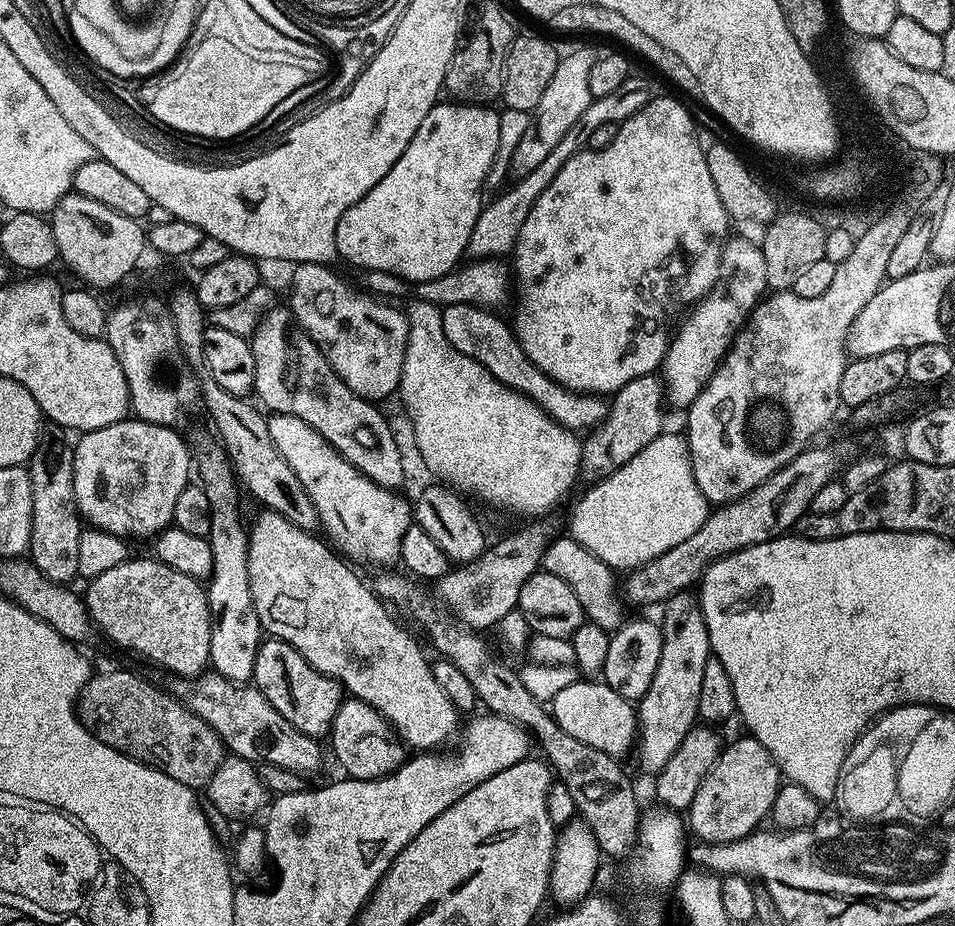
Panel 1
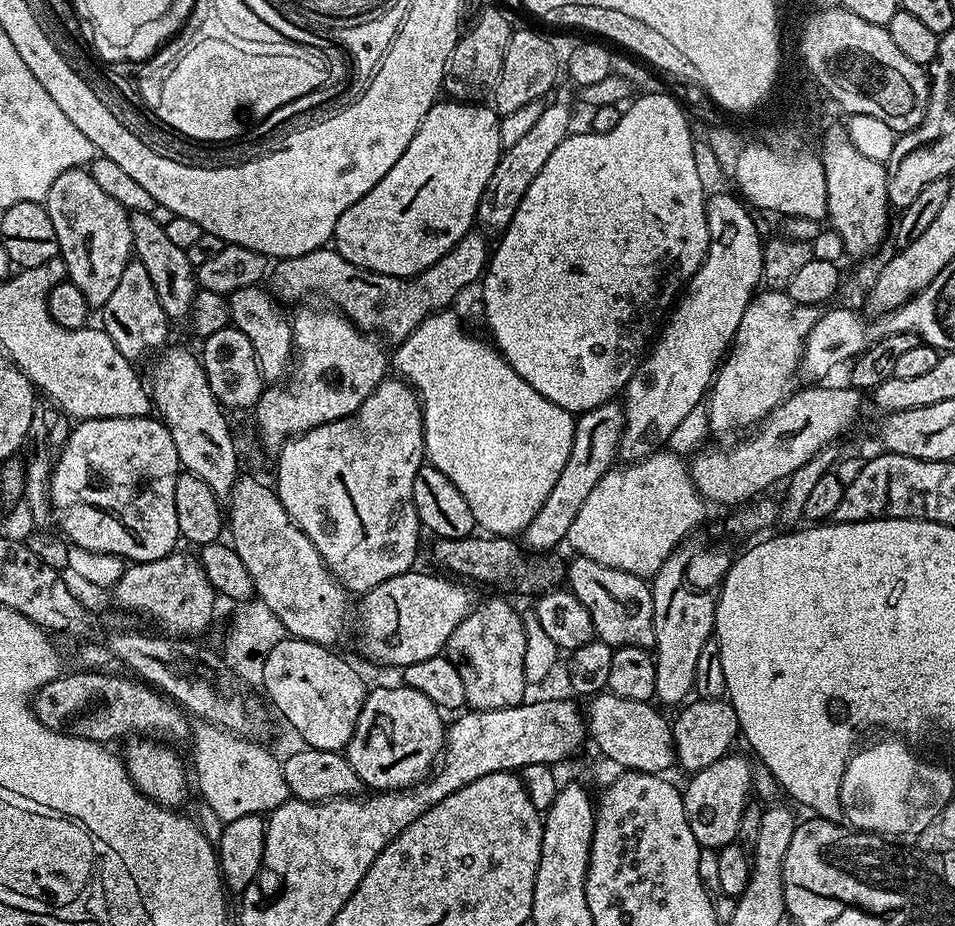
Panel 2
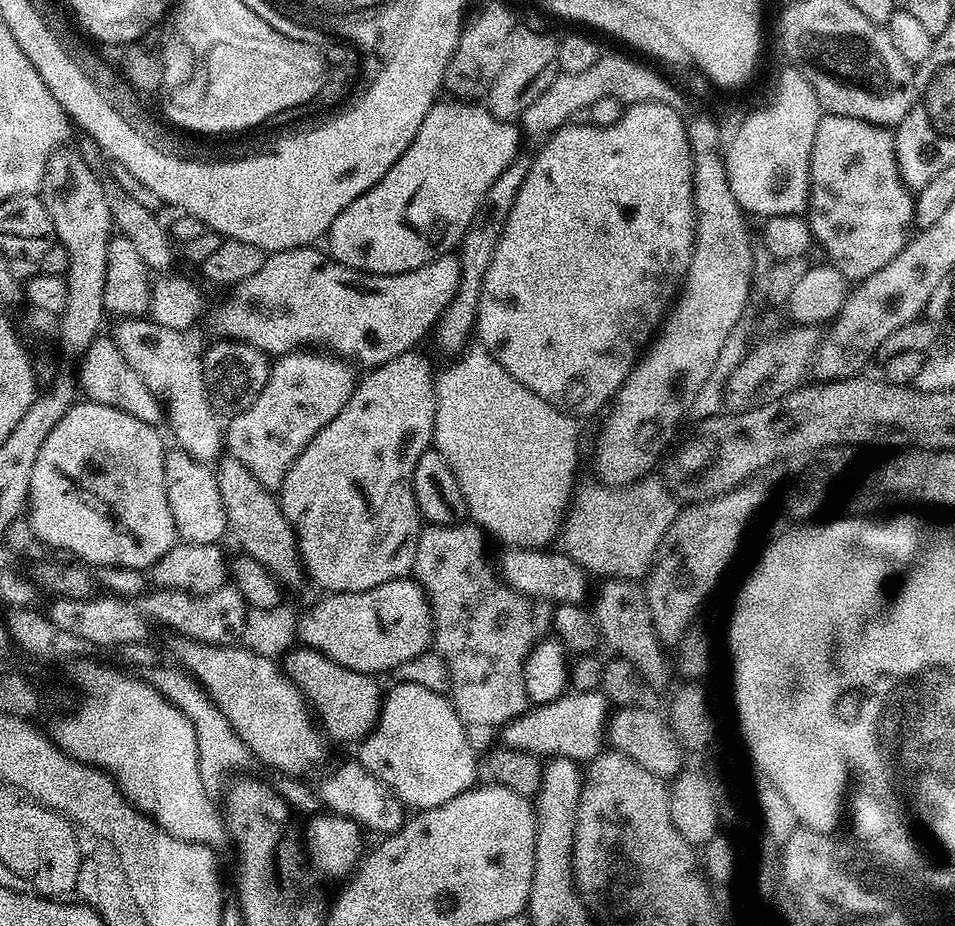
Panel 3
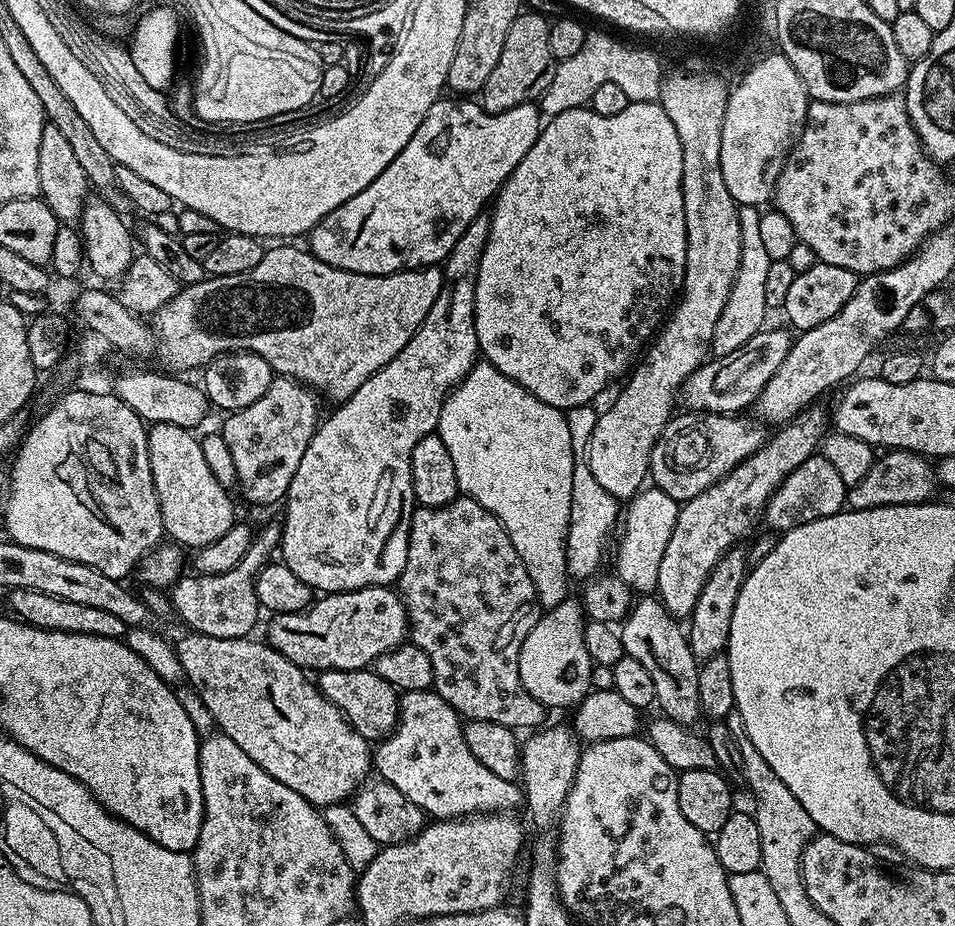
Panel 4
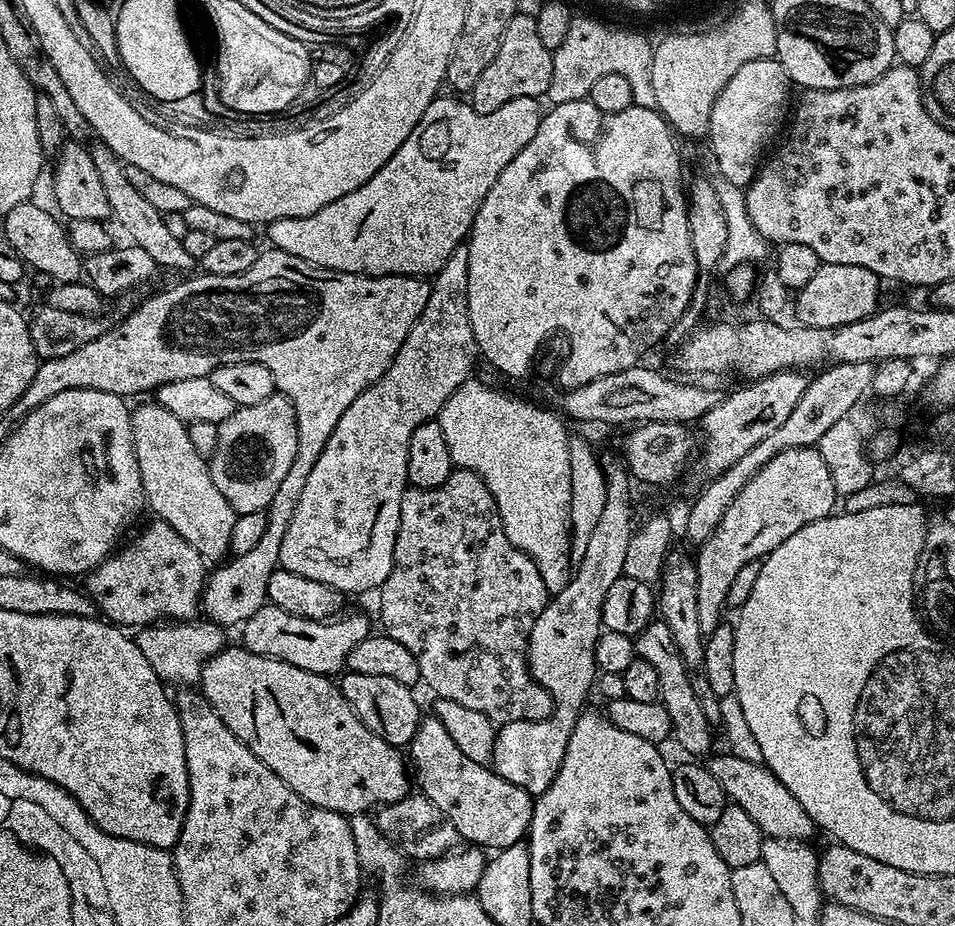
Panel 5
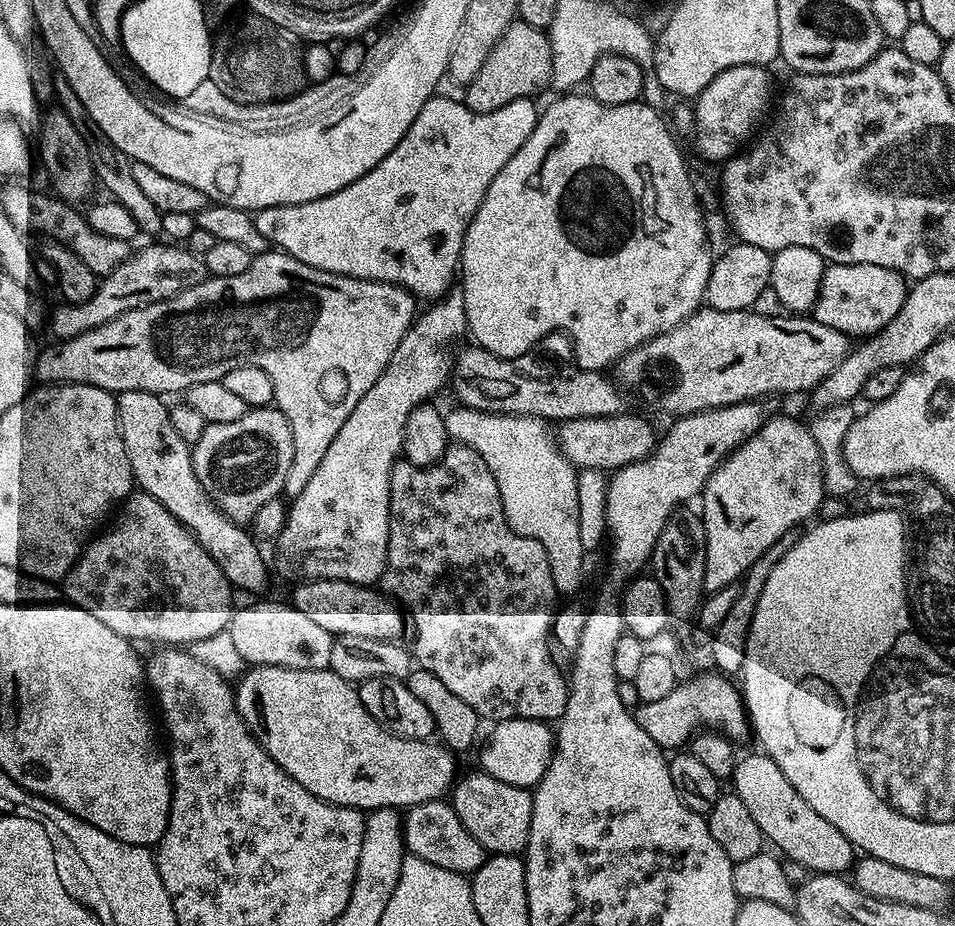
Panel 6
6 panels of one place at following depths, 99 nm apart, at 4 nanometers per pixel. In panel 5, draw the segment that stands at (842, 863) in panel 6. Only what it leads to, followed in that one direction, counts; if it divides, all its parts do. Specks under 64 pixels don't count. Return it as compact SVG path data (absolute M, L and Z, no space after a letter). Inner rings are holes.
M712 754L707 757L706 766L714 778L722 786L725 796L731 803L742 806L754 822L758 822L761 832L765 837L774 839L790 839L798 841L811 841L811 836L818 832L816 823L806 814L802 802L782 786L782 782L769 770L767 766L758 761L746 761L731 754L716 756Z

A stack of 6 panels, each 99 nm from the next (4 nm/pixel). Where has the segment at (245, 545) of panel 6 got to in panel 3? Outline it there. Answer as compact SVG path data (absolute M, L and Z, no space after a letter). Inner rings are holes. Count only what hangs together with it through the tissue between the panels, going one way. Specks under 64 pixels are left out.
M173 450L165 455L164 477L166 498L170 502L170 514L174 514L177 537L185 544L214 544L223 541L223 536L228 532L228 519L222 506L222 494L218 494L215 471L190 454Z

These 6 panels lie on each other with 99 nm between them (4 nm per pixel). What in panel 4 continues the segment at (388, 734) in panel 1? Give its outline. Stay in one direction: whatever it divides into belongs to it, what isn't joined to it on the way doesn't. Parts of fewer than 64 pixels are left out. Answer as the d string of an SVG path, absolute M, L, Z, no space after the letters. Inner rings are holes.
M435 690L404 692L396 729L374 748L378 776L436 820L455 820L486 812L508 812L522 800L519 783L486 770L466 746L461 717Z

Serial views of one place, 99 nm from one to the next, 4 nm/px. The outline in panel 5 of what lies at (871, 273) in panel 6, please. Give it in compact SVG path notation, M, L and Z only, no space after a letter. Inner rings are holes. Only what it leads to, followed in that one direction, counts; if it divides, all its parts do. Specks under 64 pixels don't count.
M821 264L804 286L795 289L795 323L801 328L837 328L850 322L858 322L867 316L874 316L882 304L880 287L880 277L866 270L866 266Z

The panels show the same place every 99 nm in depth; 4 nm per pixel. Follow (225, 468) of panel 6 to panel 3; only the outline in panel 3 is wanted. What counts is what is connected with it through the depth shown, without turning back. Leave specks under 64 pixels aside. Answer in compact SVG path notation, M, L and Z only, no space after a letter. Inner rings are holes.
M297 350L279 357L269 367L268 381L266 386L262 386L262 394L258 394L258 398L254 398L254 402L250 402L250 406L246 410L235 413L229 419L232 421L226 424L222 440L226 445L227 455L238 458L238 462L242 462L242 466L246 466L246 470L250 470L250 474L254 474L254 478L258 478L258 482L263 488L279 490L290 466L294 466L294 462L300 457L302 450L306 450L308 443L327 424L334 422L334 418L338 418L342 406L346 406L346 402L350 402L358 383L358 375L356 376L355 370L357 371L349 361L335 354L325 354L320 350Z

